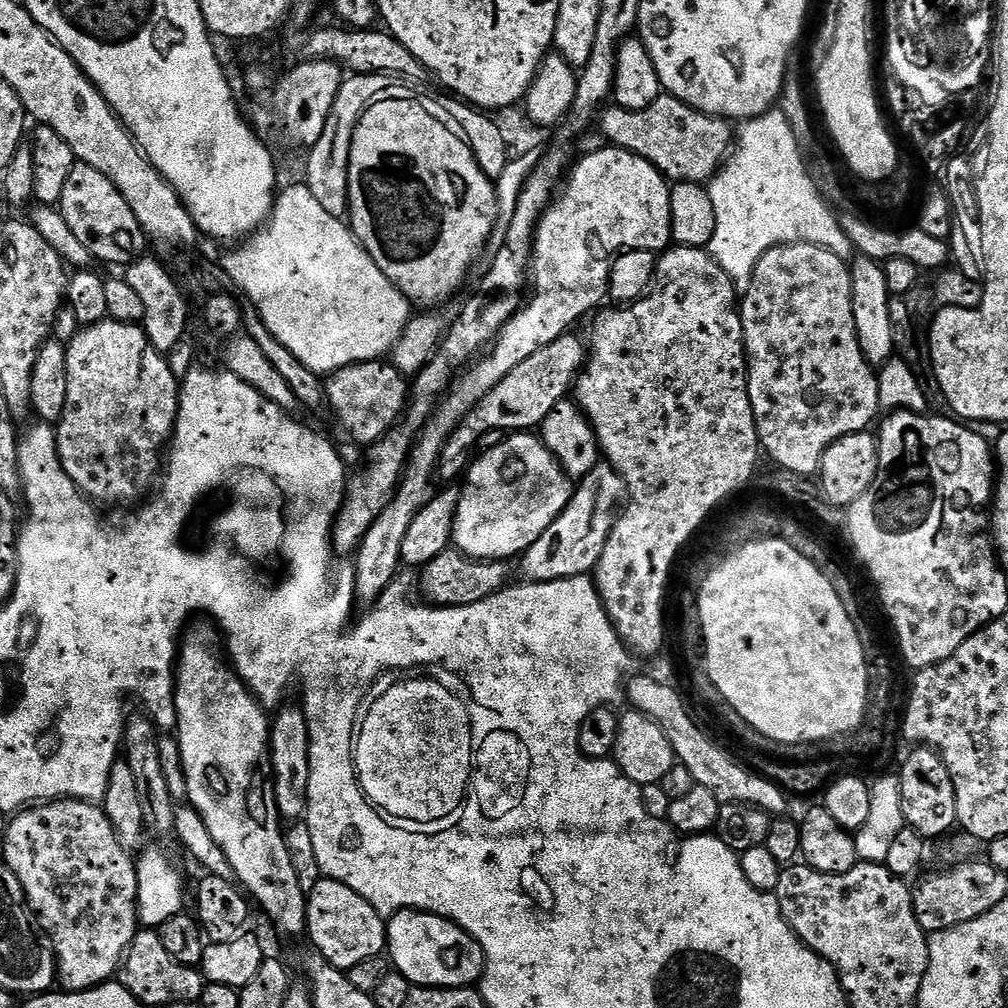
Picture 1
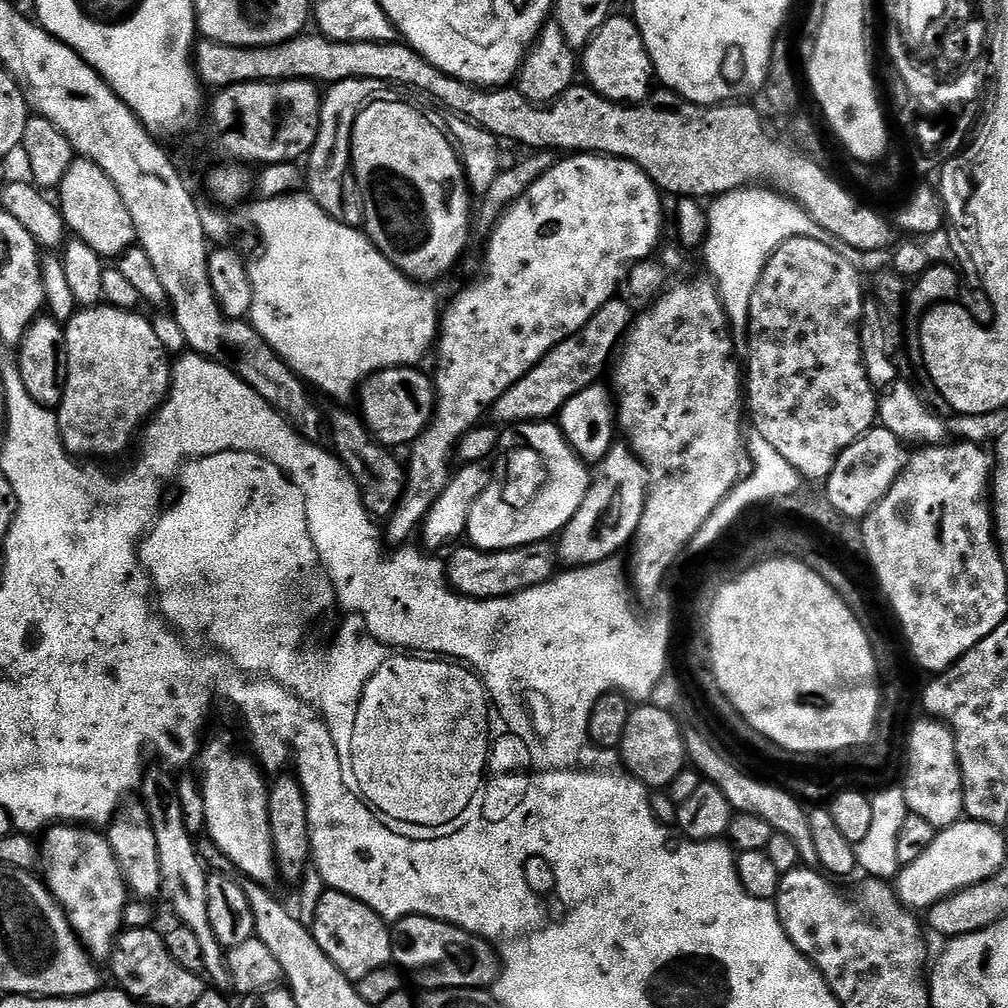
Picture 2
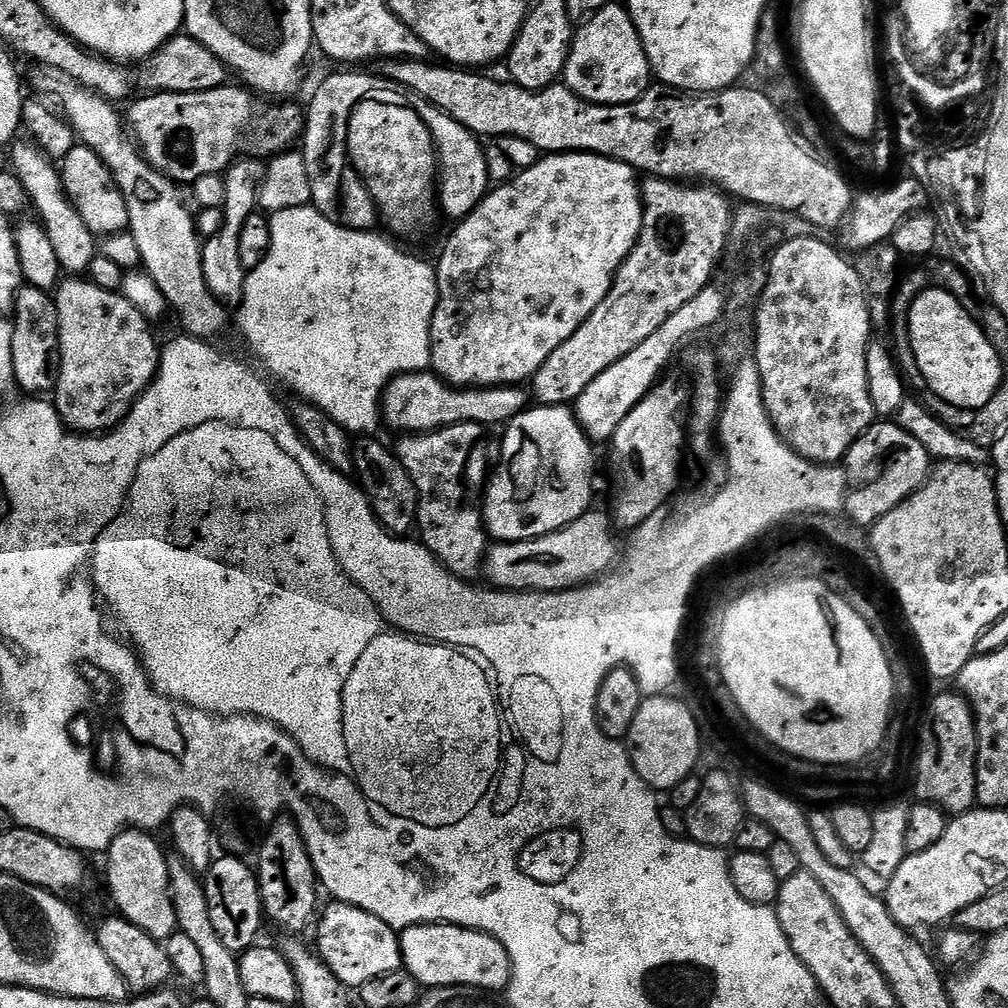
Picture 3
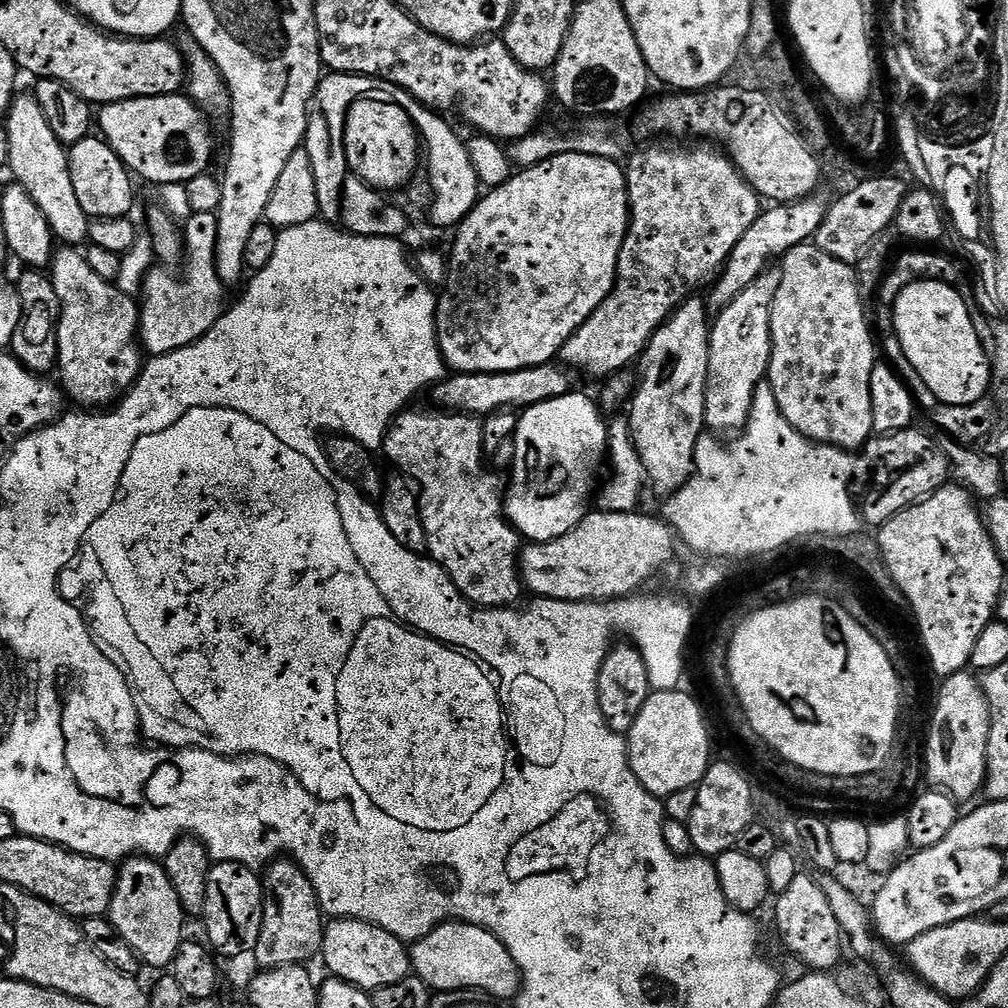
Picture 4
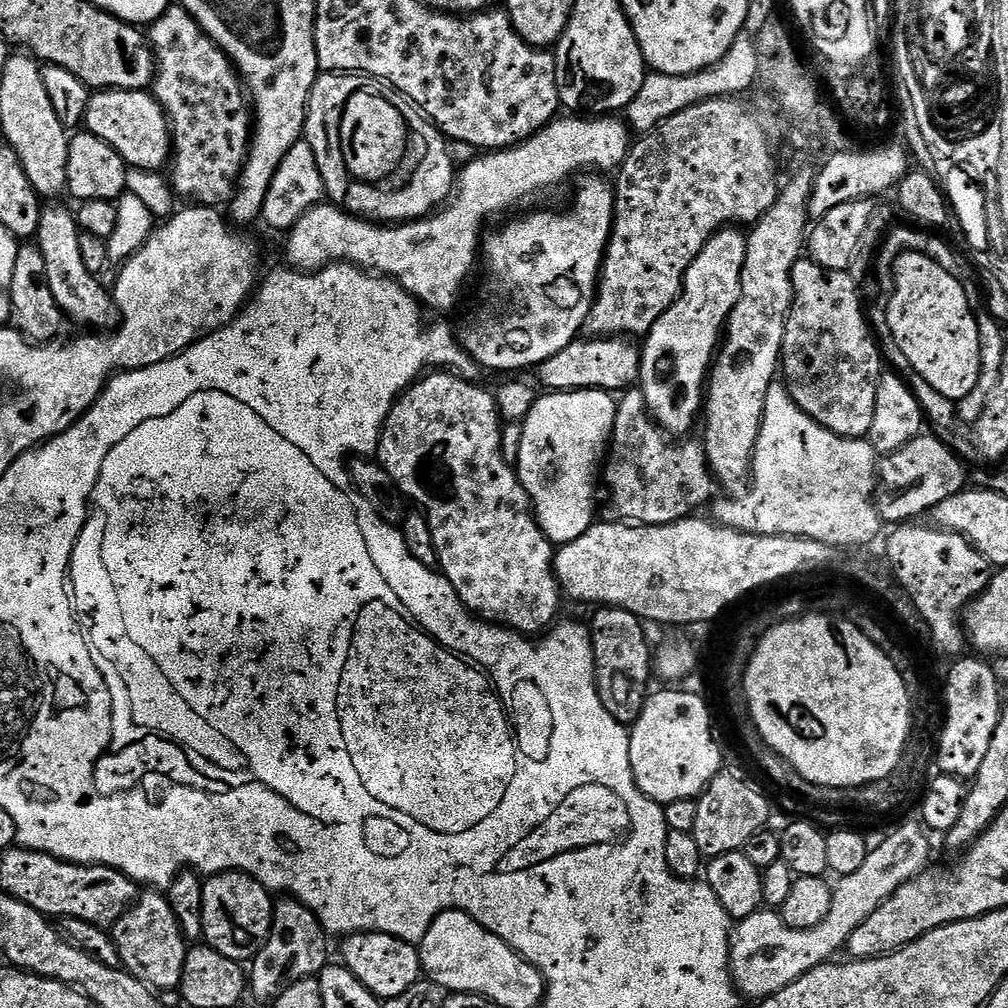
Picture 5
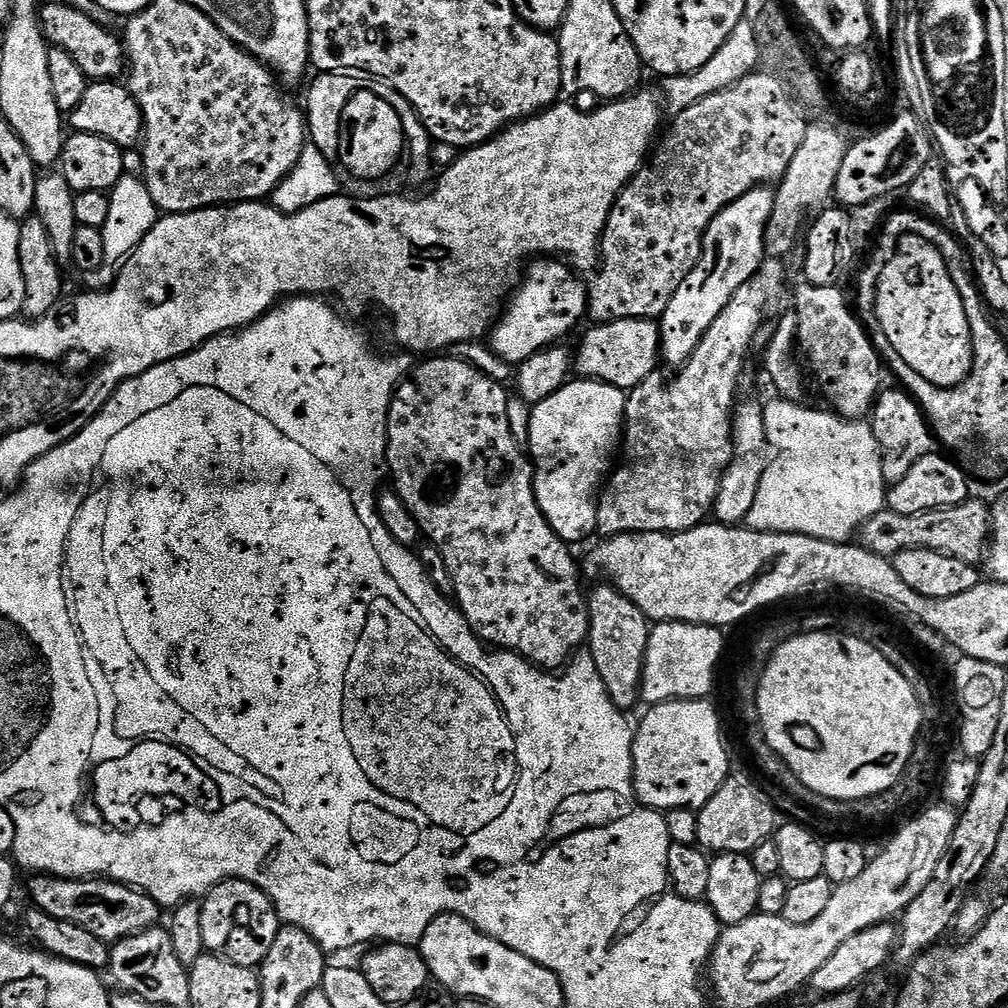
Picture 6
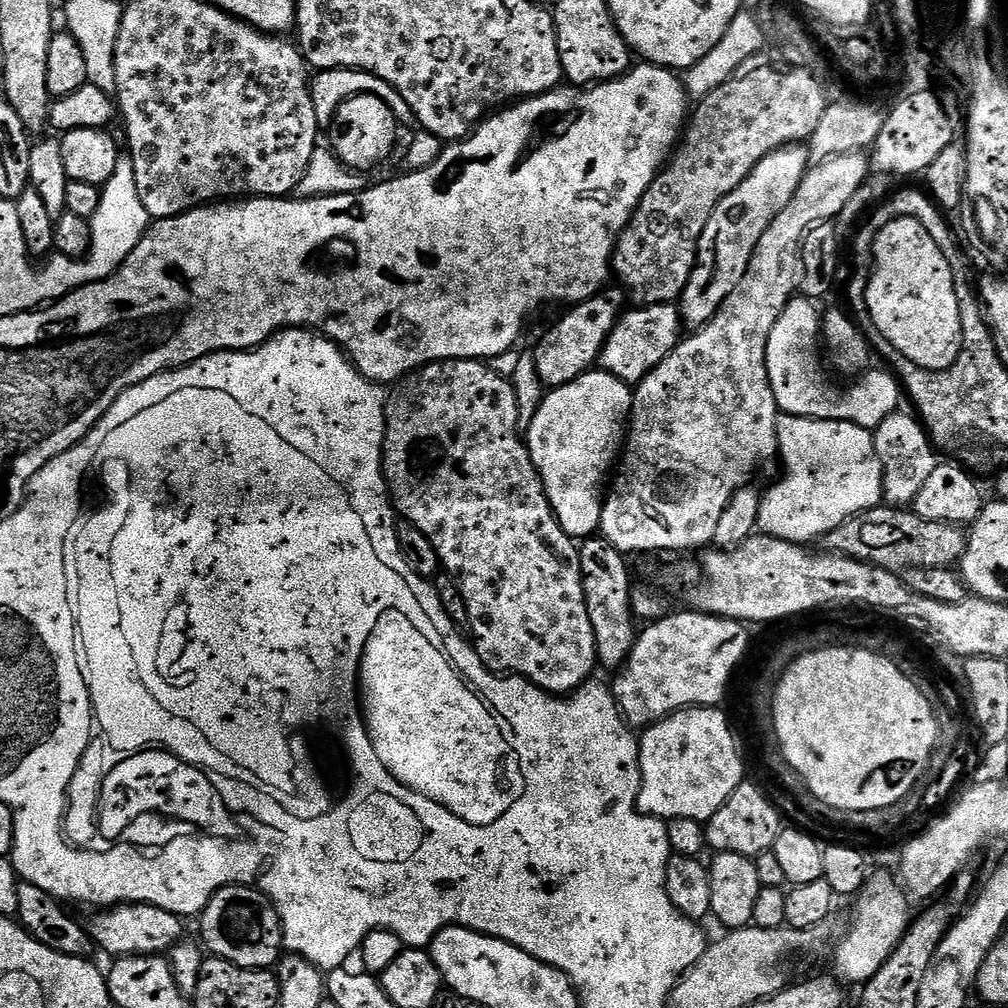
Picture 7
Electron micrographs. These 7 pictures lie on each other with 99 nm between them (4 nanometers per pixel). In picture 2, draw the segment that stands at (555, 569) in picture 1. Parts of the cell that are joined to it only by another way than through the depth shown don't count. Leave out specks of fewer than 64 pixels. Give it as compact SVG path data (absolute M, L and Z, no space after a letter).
M624 442L613 444L598 468L604 473L589 483L586 498L582 506L578 506L578 514L574 514L563 532L559 533L558 560L561 565L582 568L585 564L611 560L623 548L625 551L636 536L650 487L647 468Z

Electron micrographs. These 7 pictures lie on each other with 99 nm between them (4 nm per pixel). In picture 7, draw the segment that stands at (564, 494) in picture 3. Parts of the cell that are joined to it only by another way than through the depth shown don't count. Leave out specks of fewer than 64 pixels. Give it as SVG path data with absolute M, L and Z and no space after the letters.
M603 370L586 372L566 386L551 389L545 395L538 414L534 414L532 425L526 430L528 453L542 478L556 521L568 536L587 538L597 535L604 509L606 481L626 443L633 395L633 389L617 376Z

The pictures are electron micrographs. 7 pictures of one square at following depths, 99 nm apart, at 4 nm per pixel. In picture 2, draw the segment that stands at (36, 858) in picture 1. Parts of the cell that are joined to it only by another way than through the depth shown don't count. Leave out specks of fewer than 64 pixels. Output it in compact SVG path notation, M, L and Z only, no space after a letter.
M61 822L59 824L53 824L43 833L44 841L41 839L38 844L38 856L42 861L42 868L44 864L44 872L42 871L42 879L48 886L48 891L51 892L53 898L60 903L60 909L66 914L66 918L70 922L70 926L73 931L76 932L77 939L80 943L88 949L89 956L97 962L107 961L112 955L114 946L116 945L116 938L120 935L122 929L125 927L124 923L124 910L130 903L130 893L127 886L124 884L124 877L121 874L120 867L118 866L116 859L114 858L114 852L110 846L107 835L103 831L97 830L92 826L85 826L82 824L69 824L67 822Z

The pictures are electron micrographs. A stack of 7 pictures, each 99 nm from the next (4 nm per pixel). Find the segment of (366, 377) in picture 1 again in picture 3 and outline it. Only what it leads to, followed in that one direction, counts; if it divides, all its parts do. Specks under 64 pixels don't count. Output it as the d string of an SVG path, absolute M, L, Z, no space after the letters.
M425 370L396 376L385 386L382 420L396 434L437 432L440 428L449 428L455 424L507 426L515 416L525 412L529 404L529 393L515 384L496 384L492 388L458 388L454 384L447 384L435 372Z

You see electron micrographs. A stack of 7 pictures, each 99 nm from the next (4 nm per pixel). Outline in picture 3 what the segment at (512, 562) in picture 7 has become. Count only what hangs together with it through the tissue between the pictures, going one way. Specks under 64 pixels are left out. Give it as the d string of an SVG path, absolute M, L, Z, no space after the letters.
M455 424L449 428L440 428L437 432L404 434L394 444L396 456L402 466L406 466L416 493L420 495L416 507L416 528L421 536L419 539L425 548L436 555L436 561L447 572L469 582L475 581L479 572L481 575L490 547L490 537L488 529L484 527L481 509L464 505L464 471L474 446L485 439L484 432L485 429L478 424Z

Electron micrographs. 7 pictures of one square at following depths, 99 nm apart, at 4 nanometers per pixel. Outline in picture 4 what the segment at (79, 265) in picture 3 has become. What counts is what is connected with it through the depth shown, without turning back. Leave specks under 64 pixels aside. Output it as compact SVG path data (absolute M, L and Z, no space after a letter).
M17 95L12 101L6 117L6 131L10 142L10 154L6 165L12 171L11 179L34 198L38 210L46 214L46 222L50 222L53 237L64 246L80 246L88 240L90 218L74 195L74 182L70 182L70 166L68 165L68 148L50 130L46 116L42 114L42 106L38 106L35 95Z

